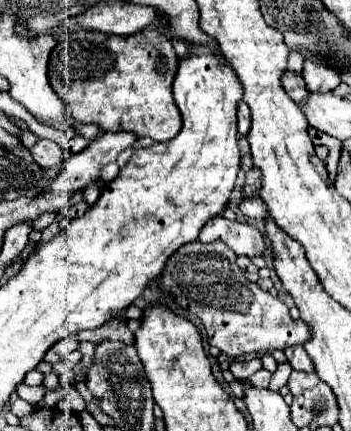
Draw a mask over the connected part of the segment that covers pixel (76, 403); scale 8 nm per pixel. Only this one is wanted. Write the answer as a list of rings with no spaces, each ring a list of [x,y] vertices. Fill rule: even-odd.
[[[72,386],[72,388],[68,388],[68,394],[64,396],[64,400],[58,404],[58,408],[60,410],[64,410],[64,412],[84,412],[84,408],[86,408],[86,404],[84,404],[84,400],[80,398],[80,394],[78,394],[78,390]]]

